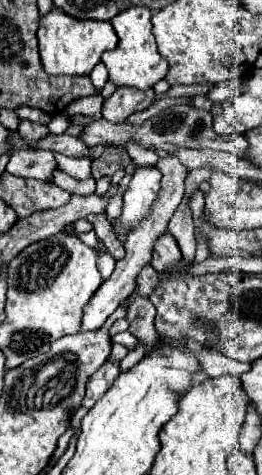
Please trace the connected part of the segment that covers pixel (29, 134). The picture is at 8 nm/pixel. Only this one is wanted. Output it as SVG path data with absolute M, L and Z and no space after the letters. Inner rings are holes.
M22 119L20 125L18 125L18 133L24 135L26 141L36 141L36 139L40 139L40 137L44 137L48 133L48 127L40 125L40 123L32 123L32 121Z

